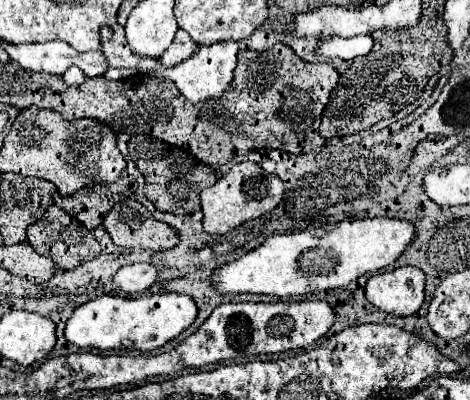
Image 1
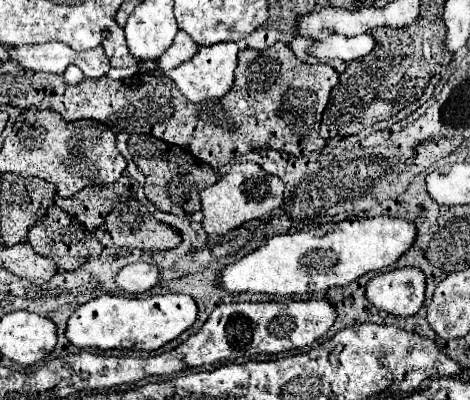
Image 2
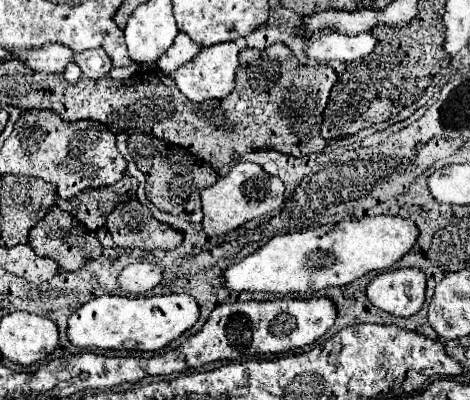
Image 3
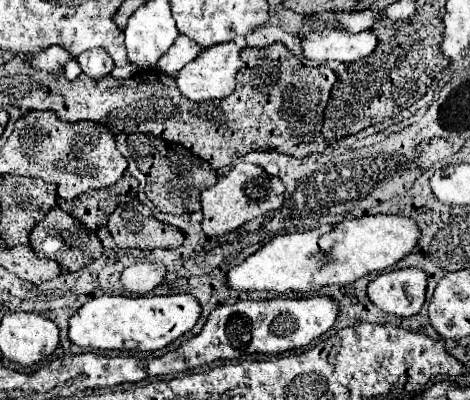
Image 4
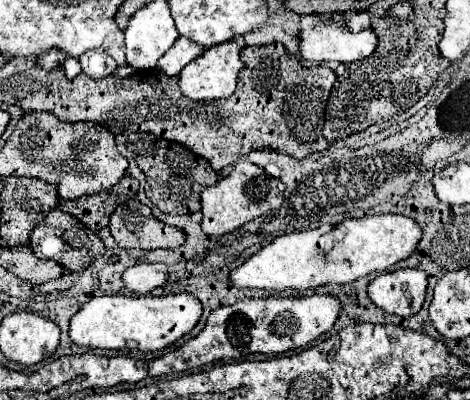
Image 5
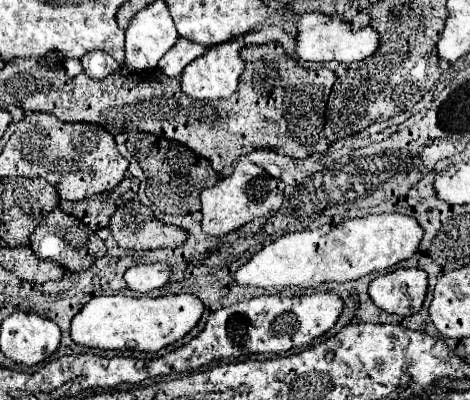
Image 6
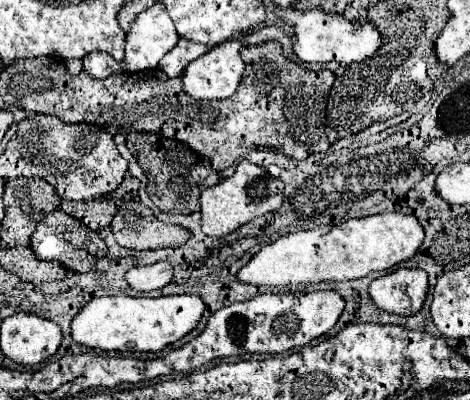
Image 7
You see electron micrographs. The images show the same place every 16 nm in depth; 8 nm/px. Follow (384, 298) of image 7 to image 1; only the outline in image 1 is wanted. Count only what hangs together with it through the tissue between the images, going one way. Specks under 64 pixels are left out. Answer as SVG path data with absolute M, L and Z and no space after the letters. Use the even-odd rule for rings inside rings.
M402 266L384 274L374 274L366 282L364 294L370 304L386 314L416 314L424 302L424 272L414 266Z

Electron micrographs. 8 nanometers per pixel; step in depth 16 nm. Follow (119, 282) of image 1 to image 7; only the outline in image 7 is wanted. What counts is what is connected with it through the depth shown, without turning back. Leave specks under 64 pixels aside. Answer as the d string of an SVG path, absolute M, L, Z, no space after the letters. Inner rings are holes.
M156 262L150 266L134 266L126 274L126 282L132 290L150 292L156 288L164 288L172 278L172 266L168 262Z

